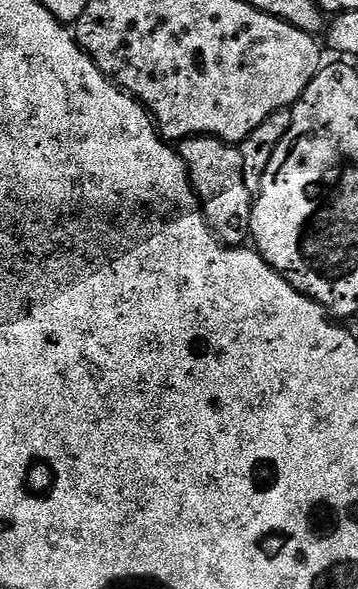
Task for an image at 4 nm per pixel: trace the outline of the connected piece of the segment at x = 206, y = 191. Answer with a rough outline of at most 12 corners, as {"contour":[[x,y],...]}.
{"contour":[[218,137],[176,146],[209,230],[250,240],[254,194],[240,148]]}

